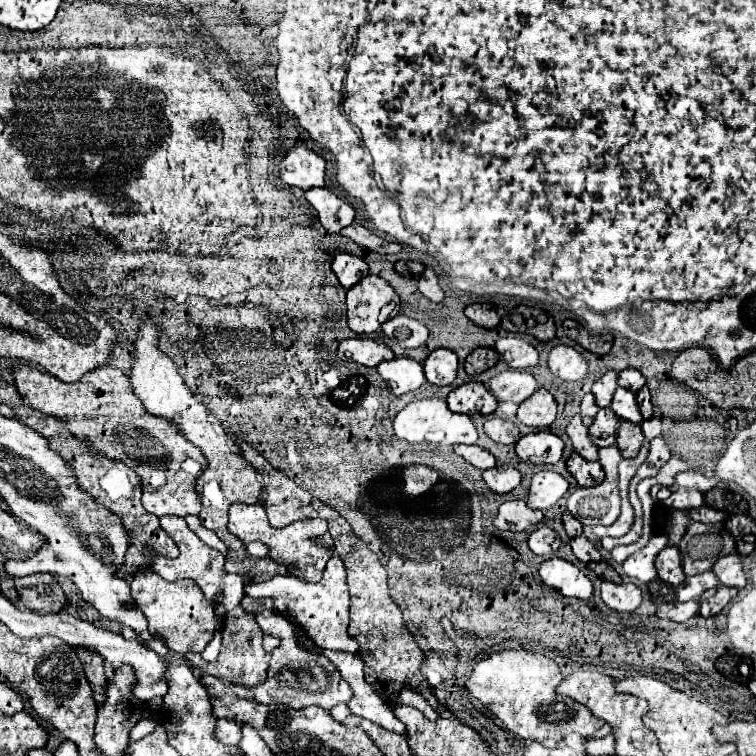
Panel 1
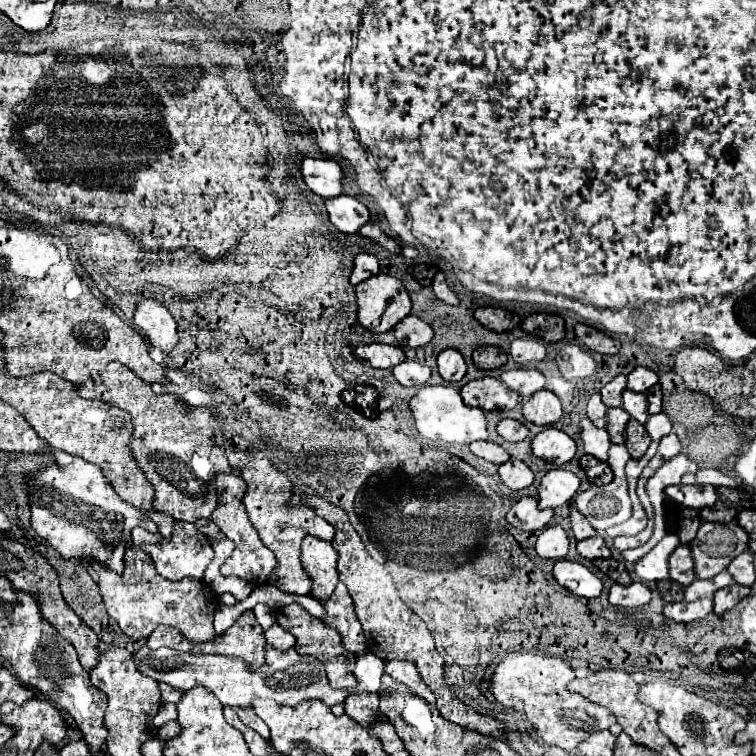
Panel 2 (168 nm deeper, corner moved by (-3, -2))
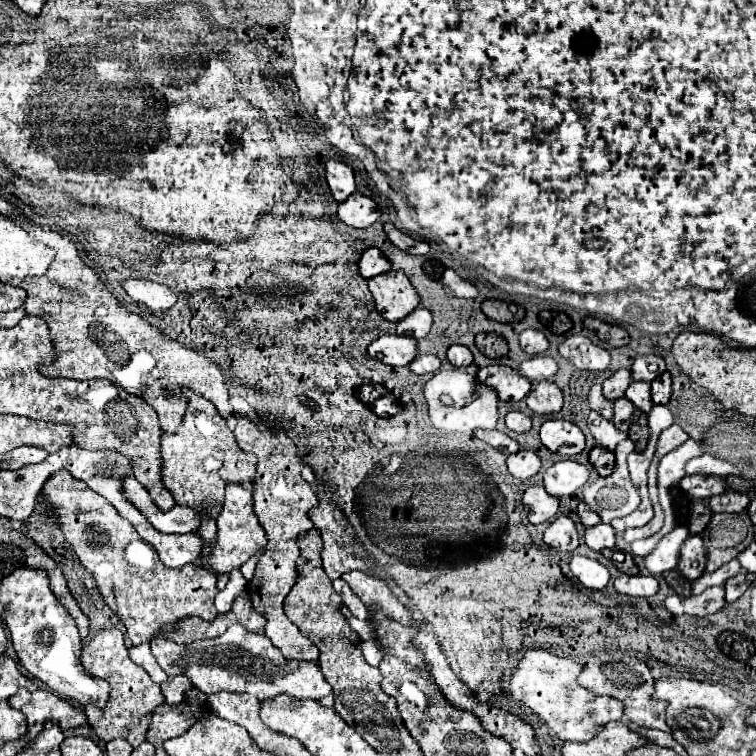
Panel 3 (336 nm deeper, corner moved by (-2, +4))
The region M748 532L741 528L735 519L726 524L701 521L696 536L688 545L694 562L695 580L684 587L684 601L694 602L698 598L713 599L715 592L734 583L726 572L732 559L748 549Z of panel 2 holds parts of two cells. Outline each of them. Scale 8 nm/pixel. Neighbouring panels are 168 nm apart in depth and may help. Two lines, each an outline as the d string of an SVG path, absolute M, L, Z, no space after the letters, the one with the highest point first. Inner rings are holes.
M735 519L726 524L701 521L695 538L688 545L694 562L695 577L709 579L726 570L732 559L748 549L747 542L748 532L741 528Z
M726 570L709 579L696 577L689 586L684 587L684 601L694 602L698 598L713 599L717 590L726 588L732 583L734 580Z

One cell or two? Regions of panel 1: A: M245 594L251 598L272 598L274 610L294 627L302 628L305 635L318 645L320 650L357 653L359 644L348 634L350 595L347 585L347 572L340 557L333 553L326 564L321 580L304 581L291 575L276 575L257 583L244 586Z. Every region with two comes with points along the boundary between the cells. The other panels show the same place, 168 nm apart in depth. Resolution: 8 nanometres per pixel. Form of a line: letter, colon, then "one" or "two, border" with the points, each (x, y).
A: one

